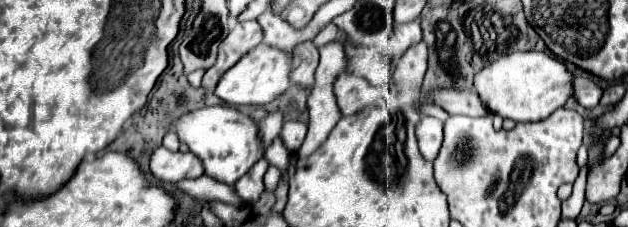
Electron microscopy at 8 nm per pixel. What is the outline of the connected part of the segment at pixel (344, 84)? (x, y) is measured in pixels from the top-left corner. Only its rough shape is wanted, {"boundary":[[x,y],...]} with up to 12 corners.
{"boundary":[[357,77],[335,79],[337,105],[343,117],[361,111],[379,97]]}

